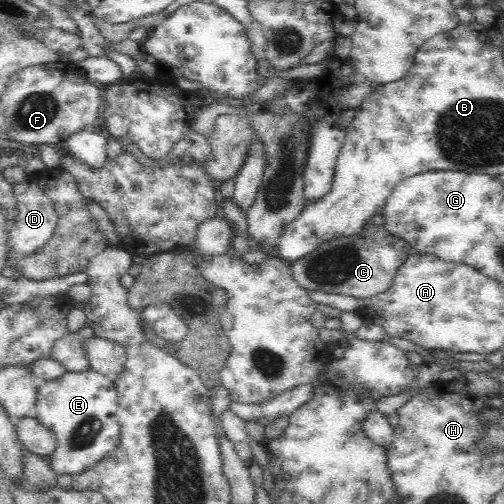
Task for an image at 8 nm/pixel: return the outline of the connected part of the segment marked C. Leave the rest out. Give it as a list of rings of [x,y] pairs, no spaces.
[[[368,222],[355,235],[333,236],[321,242],[289,267],[293,279],[302,288],[321,290],[326,294],[346,294],[362,300],[391,287],[398,268],[406,262],[411,252],[402,239],[388,234],[383,225]]]

